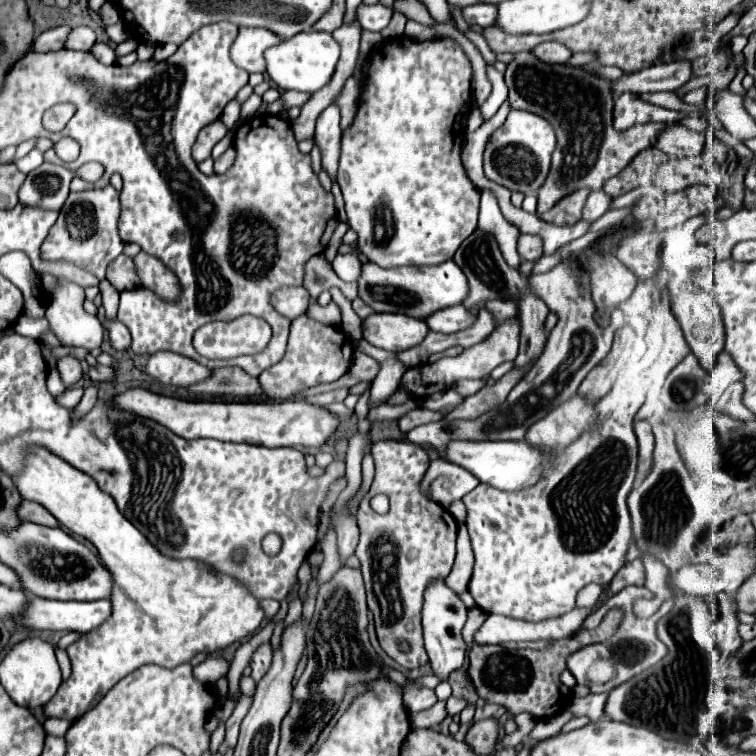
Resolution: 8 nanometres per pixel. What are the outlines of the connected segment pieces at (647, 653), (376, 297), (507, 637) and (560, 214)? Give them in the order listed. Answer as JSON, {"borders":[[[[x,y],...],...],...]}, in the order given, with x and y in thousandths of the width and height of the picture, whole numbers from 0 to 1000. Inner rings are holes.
{"borders":[[[[831,775],[831,778],[825,778],[823,783],[817,783],[817,786],[812,786],[802,799],[796,799],[783,815],[778,815],[778,820],[772,823],[772,831],[775,833],[786,833],[794,823],[796,823],[796,817],[799,817],[799,812],[807,807],[807,804],[823,804],[825,807],[825,823],[823,823],[823,828],[815,833],[815,839],[807,844],[807,847],[802,847],[802,849],[796,849],[796,852],[783,852],[783,854],[778,854],[778,857],[770,857],[767,862],[759,862],[754,870],[751,870],[751,878],[754,878],[754,889],[757,889],[757,894],[762,897],[762,902],[767,905],[767,907],[778,907],[778,913],[783,915],[783,918],[794,918],[794,915],[807,915],[807,913],[812,913],[815,907],[820,907],[820,905],[825,905],[825,902],[831,902],[831,899],[836,899],[841,892],[847,892],[847,889],[852,889],[854,884],[860,884],[860,881],[865,881],[868,876],[873,876],[878,868],[881,868],[881,854],[870,847],[870,841],[868,841],[868,825],[870,825],[870,820],[878,815],[878,812],[884,812],[889,804],[892,804],[892,794],[881,794],[876,802],[873,802],[873,807],[865,812],[865,815],[860,815],[860,817],[844,817],[839,810],[836,810],[836,802],[839,802],[839,796],[841,796],[841,786],[862,786],[857,778],[852,778],[852,775]],[[788,870],[804,870],[804,873],[810,873],[812,878],[815,878],[815,894],[807,899],[807,902],[802,902],[802,905],[796,905],[796,907],[786,907],[786,905],[780,905],[778,899],[775,899],[775,884],[788,873]]],[[[593,344],[582,352],[558,352],[558,354],[516,354],[508,357],[492,347],[479,349],[479,365],[474,370],[476,394],[495,407],[495,413],[526,413],[545,421],[566,421],[579,410],[611,402],[619,389],[622,378],[616,373],[614,360],[603,352],[601,344]]],[[[646,812],[638,831],[627,839],[630,852],[667,852],[690,847],[717,847],[717,844],[720,844],[720,823],[706,825],[661,812]]],[[[778,249],[762,251],[762,254],[751,257],[751,259],[746,259],[743,265],[738,265],[725,280],[714,283],[714,288],[720,294],[730,294],[730,296],[757,296],[757,294],[767,291],[770,272],[772,272],[778,257],[780,257]]]]}

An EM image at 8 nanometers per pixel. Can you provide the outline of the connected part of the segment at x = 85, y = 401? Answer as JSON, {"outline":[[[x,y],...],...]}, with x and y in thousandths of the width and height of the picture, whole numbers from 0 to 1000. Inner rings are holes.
{"outline":[[[116,513],[116,519],[111,521],[111,526],[108,526],[108,532],[98,540],[98,553],[103,553],[103,550],[108,550],[108,548],[114,548],[122,537],[124,537],[124,532],[127,532],[127,521],[130,521],[130,513]]]}

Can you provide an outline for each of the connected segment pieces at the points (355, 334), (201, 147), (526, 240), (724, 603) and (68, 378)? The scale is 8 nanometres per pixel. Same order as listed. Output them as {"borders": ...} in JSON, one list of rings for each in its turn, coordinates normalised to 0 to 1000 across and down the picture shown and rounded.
{"borders":[[[[446,380],[437,382],[439,397],[450,405],[452,415],[451,433],[455,440],[468,450],[478,450],[479,442],[479,425],[468,413],[464,398],[462,398]]],[[[286,159],[280,164],[275,164],[275,169],[270,169],[257,190],[257,198],[254,198],[254,206],[259,214],[267,214],[272,209],[278,209],[278,201],[283,196],[286,188],[291,188],[296,180],[299,180],[302,169],[294,164],[294,159]]],[[[688,310],[685,336],[690,344],[712,344],[717,339],[717,315],[704,310]]],[[[958,783],[950,786],[950,804],[952,804],[952,817],[947,823],[950,857],[958,862],[971,862],[981,852],[981,844],[976,841],[979,823],[971,807],[971,791]]],[[[87,471],[87,474],[82,474],[77,479],[77,492],[79,492],[79,500],[82,500],[87,513],[98,511],[108,500],[108,495],[111,495],[106,479],[101,474],[95,474],[95,471]]]]}

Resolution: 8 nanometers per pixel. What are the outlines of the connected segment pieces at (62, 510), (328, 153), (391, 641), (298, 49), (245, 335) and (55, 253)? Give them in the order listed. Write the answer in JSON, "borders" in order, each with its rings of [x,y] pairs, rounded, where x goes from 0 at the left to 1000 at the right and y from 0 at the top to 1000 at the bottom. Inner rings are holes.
{"borders":[[[[40,590],[32,603],[29,622],[16,630],[16,635],[32,661],[56,667],[71,685],[79,688],[82,696],[93,698],[103,709],[116,712],[130,725],[135,746],[151,762],[151,780],[146,788],[148,820],[116,839],[108,839],[98,852],[87,857],[95,876],[95,892],[87,902],[82,902],[74,921],[58,934],[58,944],[63,950],[87,950],[95,955],[101,952],[101,947],[116,942],[116,937],[124,937],[138,915],[143,915],[153,902],[159,902],[180,884],[190,878],[230,884],[233,878],[251,873],[262,862],[280,865],[336,839],[344,831],[349,807],[344,796],[339,796],[339,791],[328,786],[328,778],[315,765],[296,757],[283,759],[283,751],[272,749],[265,741],[233,741],[217,735],[209,725],[204,725],[201,717],[193,714],[193,709],[188,709],[188,704],[172,688],[167,688],[156,677],[153,664],[140,651],[132,651],[130,640],[116,627],[101,622],[66,595],[56,590]]],[[[444,138],[434,140],[418,161],[415,185],[426,198],[426,222],[444,235],[447,209],[450,209],[450,188],[452,188],[452,169],[450,169],[450,143]]],[[[505,582],[492,587],[492,606],[497,616],[495,638],[474,672],[474,741],[479,746],[487,804],[495,815],[503,854],[532,884],[545,886],[566,873],[558,844],[561,780],[569,770],[590,765],[598,754],[603,735],[603,688],[590,672],[558,653],[556,638],[569,606],[550,587]],[[497,653],[516,659],[513,680],[497,680],[489,672],[489,659]],[[532,849],[542,854],[542,862],[529,860]]],[[[407,40],[373,53],[365,63],[354,63],[354,69],[349,69],[349,77],[354,85],[354,101],[368,116],[415,124],[437,108],[450,79],[450,58],[434,42]]],[[[336,418],[304,426],[280,426],[257,444],[257,460],[272,474],[310,474],[312,468],[341,468],[360,447],[360,434]]],[[[148,246],[111,254],[93,254],[74,296],[69,299],[63,315],[56,323],[56,339],[61,344],[93,344],[101,352],[138,370],[146,347],[153,344],[164,331],[164,320],[156,310],[156,288],[159,288],[159,265],[156,254]]]]}

